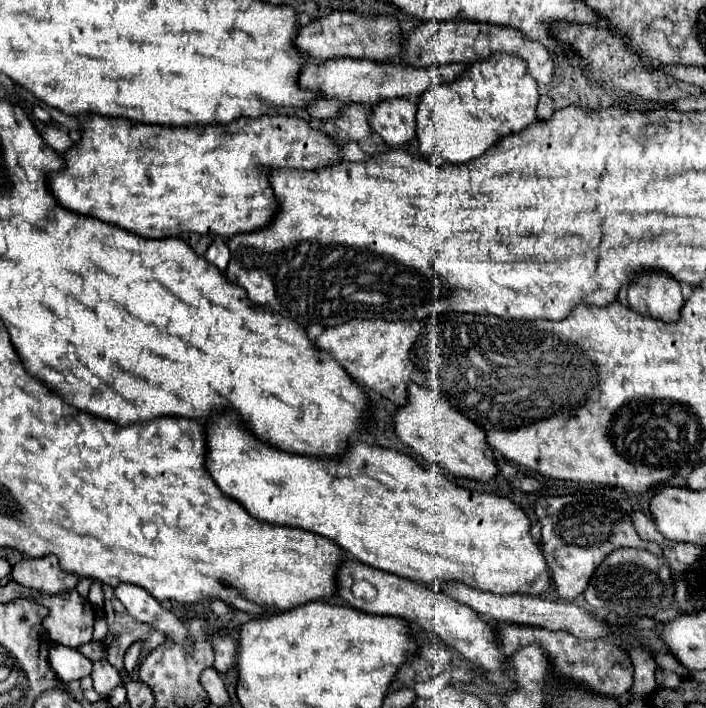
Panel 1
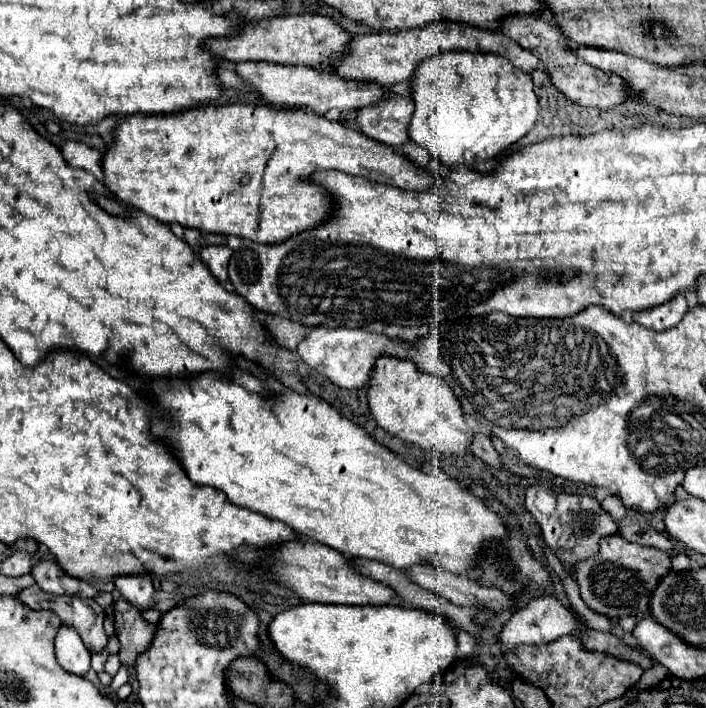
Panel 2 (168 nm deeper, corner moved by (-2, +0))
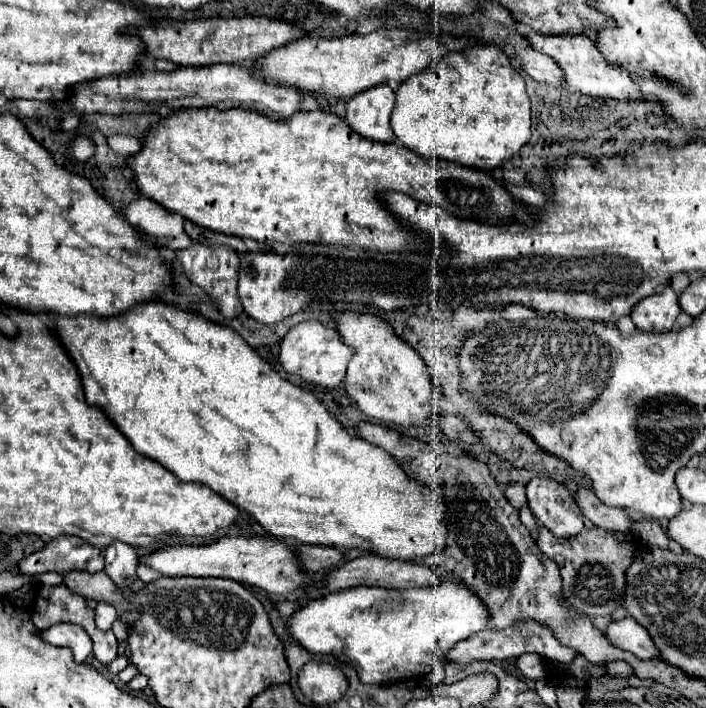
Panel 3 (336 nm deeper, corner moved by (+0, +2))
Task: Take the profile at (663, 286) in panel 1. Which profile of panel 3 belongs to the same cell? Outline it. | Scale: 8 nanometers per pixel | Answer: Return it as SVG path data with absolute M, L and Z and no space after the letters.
M664 286L634 306L632 320L642 332L668 332L676 326L678 314L678 298L670 286Z

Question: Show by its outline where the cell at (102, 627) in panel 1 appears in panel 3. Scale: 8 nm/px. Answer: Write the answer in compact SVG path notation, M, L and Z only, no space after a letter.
M98 604L96 606L96 624L102 630L110 630L112 622L116 620L116 608L110 604Z

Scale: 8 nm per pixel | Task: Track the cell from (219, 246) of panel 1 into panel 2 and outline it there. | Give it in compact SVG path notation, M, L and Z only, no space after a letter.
M206 246L200 250L200 258L210 268L210 272L216 276L218 282L228 280L228 260L232 256L232 250L228 246Z

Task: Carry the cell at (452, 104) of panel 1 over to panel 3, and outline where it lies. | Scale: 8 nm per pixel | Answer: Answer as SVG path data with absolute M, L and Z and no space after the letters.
M476 44L460 52L448 52L426 70L404 80L396 92L396 106L390 118L394 136L420 158L440 158L480 170L494 170L510 160L532 136L530 98L522 76L512 68L510 58L494 44Z

